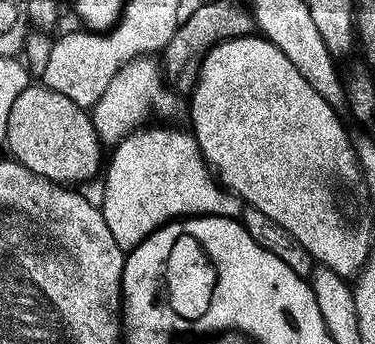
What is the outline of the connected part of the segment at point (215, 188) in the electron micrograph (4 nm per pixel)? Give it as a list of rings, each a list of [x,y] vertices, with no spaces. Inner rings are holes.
[[[153,126],[150,130],[137,130],[134,134],[127,135],[118,144],[113,159],[110,162],[108,159],[104,174],[105,195],[99,198],[101,215],[103,220],[107,220],[107,228],[111,228],[111,236],[115,236],[115,244],[119,244],[119,248],[126,252],[135,249],[144,238],[151,236],[168,222],[194,216],[232,218],[235,214],[234,195],[224,189],[211,173],[209,163],[201,155],[199,144],[188,129],[168,130],[165,126]]]

